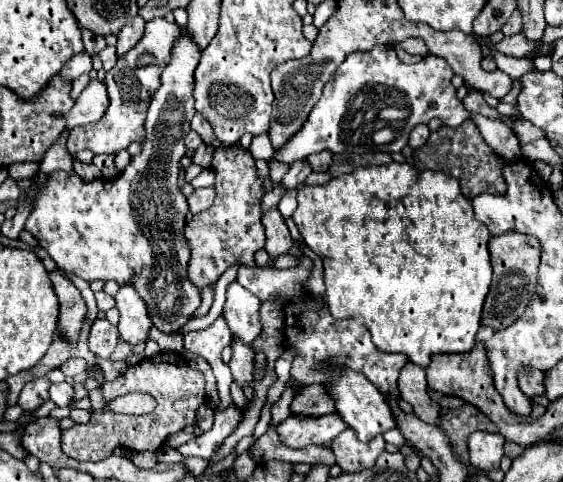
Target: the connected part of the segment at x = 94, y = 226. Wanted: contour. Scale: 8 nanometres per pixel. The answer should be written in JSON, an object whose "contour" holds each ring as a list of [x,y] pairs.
{"contour":[[[186,30],[176,38],[172,48],[172,58],[162,72],[162,86],[152,96],[148,118],[146,118],[146,142],[138,156],[124,168],[116,178],[100,178],[94,182],[84,182],[76,172],[50,172],[46,182],[38,186],[38,196],[32,200],[32,212],[26,220],[26,230],[34,234],[38,244],[50,254],[50,258],[64,272],[76,274],[88,282],[92,280],[118,280],[118,284],[132,282],[146,300],[148,314],[158,330],[178,332],[200,306],[200,294],[192,288],[188,280],[188,244],[184,244],[184,224],[188,202],[182,196],[176,178],[178,162],[186,154],[184,134],[190,132],[190,120],[194,116],[194,70],[200,62],[200,48],[190,38]]]}

